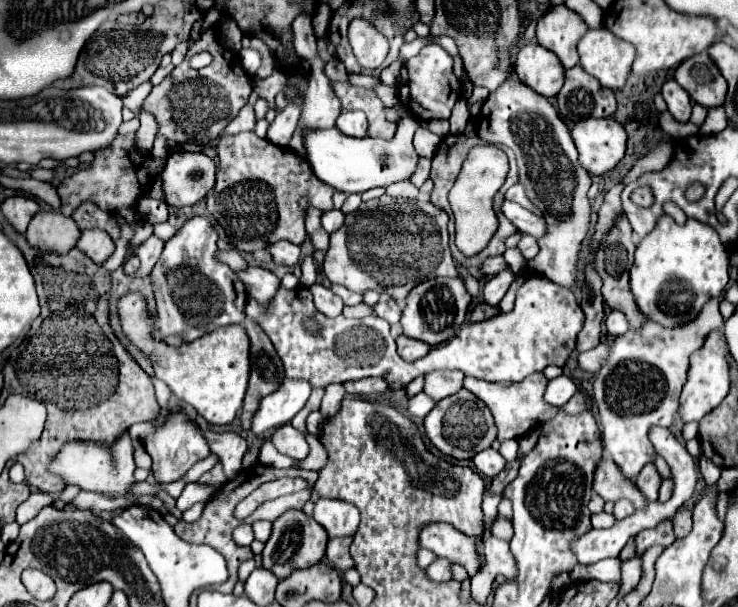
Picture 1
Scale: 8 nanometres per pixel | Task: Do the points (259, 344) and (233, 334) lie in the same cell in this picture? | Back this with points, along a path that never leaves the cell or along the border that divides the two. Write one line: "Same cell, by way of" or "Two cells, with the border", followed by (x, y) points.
Two cells, with the border (237, 419), (243, 407), (243, 400), (250, 376), (250, 340), (248, 335), (246, 335), (243, 324)

